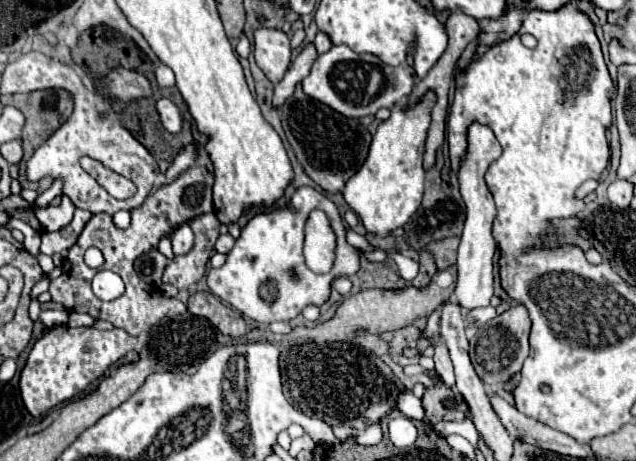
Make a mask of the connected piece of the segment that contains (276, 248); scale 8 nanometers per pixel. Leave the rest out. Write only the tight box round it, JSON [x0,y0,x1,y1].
[208,187,360,325]

